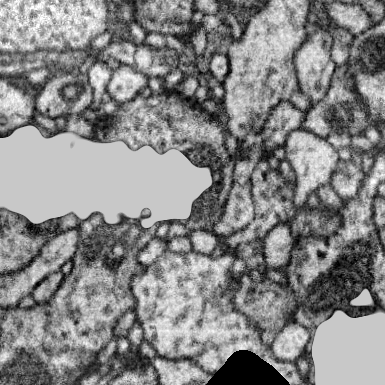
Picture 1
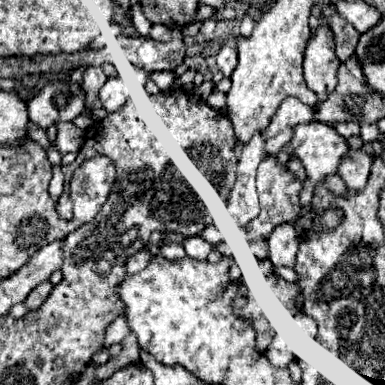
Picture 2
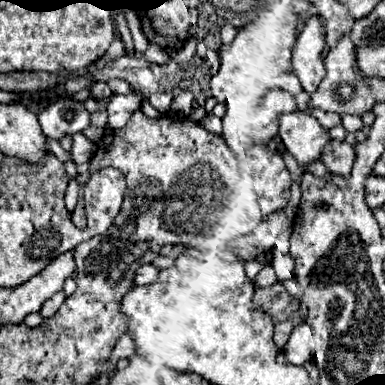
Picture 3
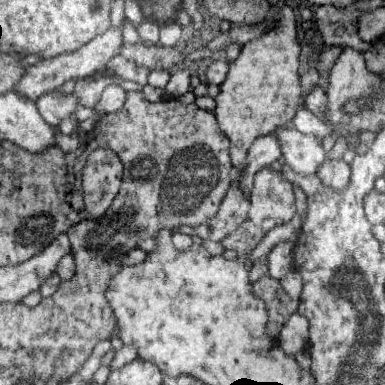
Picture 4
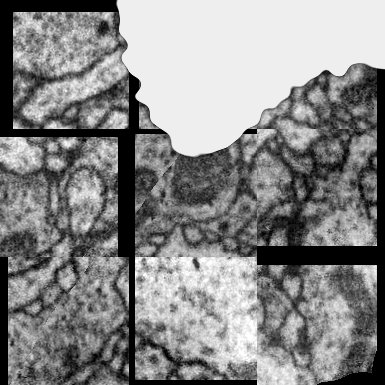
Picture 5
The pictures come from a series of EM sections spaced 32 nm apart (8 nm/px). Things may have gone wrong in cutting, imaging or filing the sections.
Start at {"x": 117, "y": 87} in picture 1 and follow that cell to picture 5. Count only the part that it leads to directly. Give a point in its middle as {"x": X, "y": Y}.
{"x": 118, "y": 122}

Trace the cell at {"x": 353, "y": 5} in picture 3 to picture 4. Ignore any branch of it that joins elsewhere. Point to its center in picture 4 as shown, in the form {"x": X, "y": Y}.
{"x": 373, "y": 25}

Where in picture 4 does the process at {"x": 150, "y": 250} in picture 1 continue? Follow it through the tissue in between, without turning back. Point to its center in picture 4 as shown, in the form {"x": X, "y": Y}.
{"x": 135, "y": 256}

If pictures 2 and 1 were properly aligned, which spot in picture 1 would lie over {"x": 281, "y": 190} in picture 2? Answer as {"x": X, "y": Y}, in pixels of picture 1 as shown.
{"x": 275, "y": 195}

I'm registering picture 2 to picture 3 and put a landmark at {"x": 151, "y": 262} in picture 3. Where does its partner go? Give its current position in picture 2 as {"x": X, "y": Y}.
{"x": 139, "y": 251}

